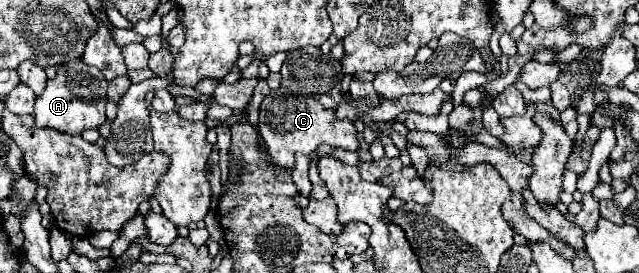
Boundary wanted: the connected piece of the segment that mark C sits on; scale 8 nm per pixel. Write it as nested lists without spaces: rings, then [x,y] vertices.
[[[295,94],[267,96],[261,102],[261,110],[259,110],[259,132],[269,148],[273,164],[285,166],[285,168],[293,168],[293,164],[295,164],[293,154],[295,152],[313,154],[317,150],[317,146],[321,146],[321,144],[337,146],[343,150],[357,150],[359,148],[359,142],[355,138],[357,130],[355,130],[353,122],[337,120],[333,110],[323,108],[311,96],[295,96]]]

